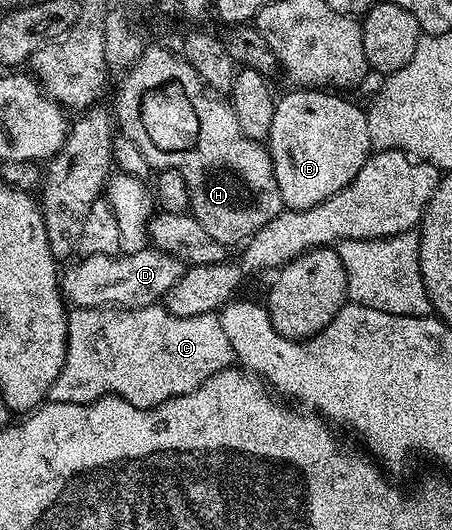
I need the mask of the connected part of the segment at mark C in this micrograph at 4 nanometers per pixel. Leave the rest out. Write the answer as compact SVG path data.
M155 303L146 308L74 307L68 318L63 370L59 370L59 378L55 378L48 395L55 404L93 404L100 396L118 396L136 408L154 408L203 386L207 378L230 367L235 360L221 317L212 312L179 318Z

